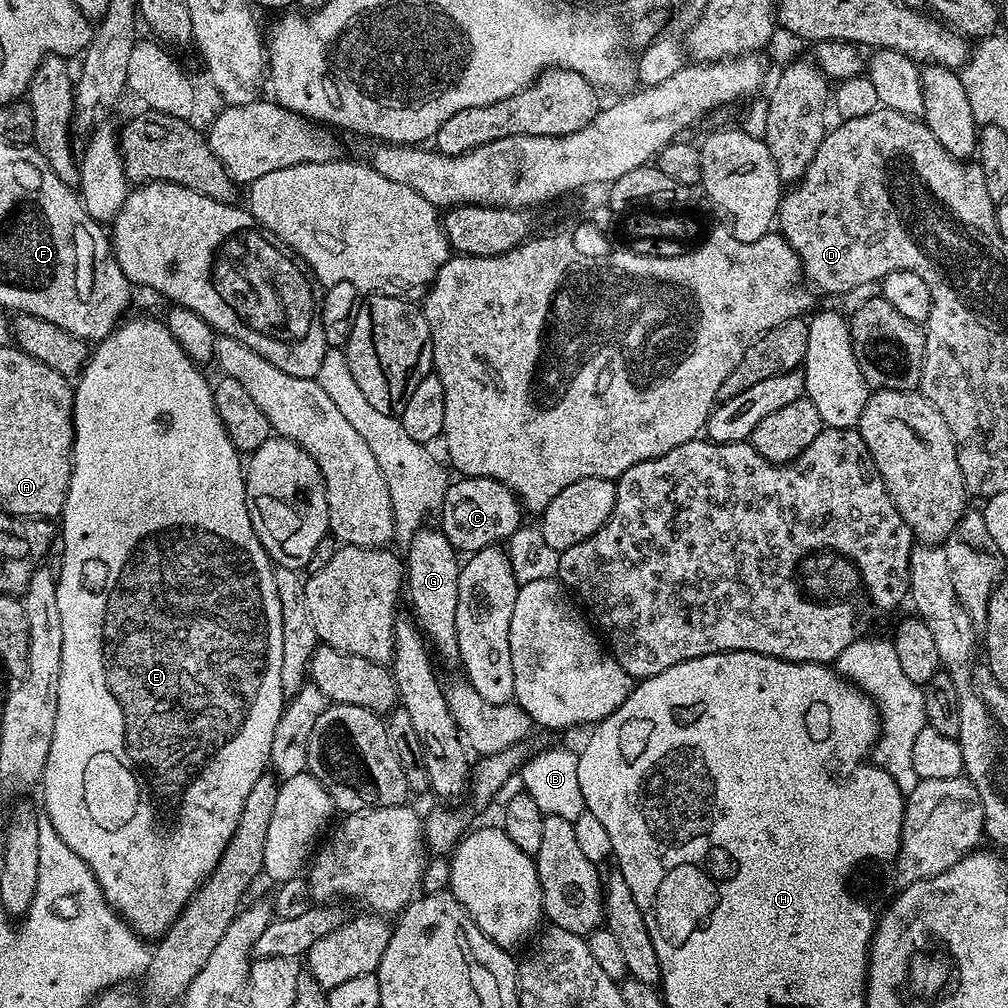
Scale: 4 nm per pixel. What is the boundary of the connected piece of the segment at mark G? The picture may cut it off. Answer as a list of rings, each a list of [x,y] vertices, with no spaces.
[[[425,526],[406,546],[406,596],[412,599],[412,612],[435,655],[453,666],[459,665],[458,650],[458,578],[461,561],[452,543],[436,526]]]

